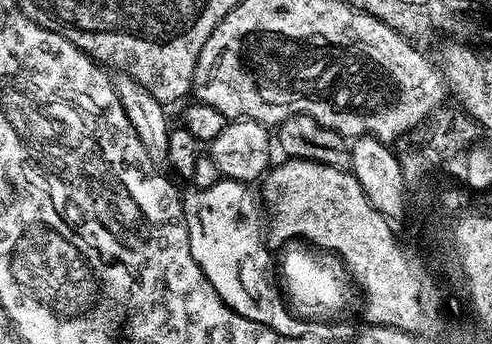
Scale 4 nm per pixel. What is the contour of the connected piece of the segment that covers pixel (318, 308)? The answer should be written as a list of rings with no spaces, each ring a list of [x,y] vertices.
[[[292,240],[280,250],[283,251],[277,254],[277,286],[296,318],[305,320],[309,324],[317,324],[320,328],[331,328],[334,327],[334,322],[341,321],[350,312],[351,306],[360,305],[361,294],[355,280],[341,265],[338,257],[328,256],[302,240]]]

